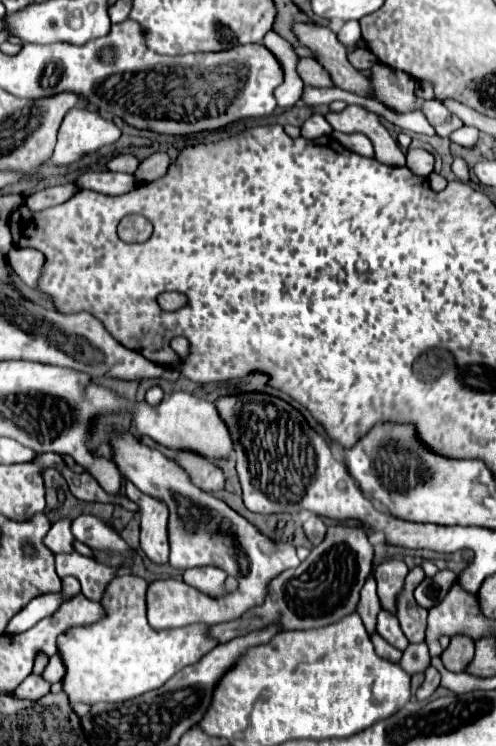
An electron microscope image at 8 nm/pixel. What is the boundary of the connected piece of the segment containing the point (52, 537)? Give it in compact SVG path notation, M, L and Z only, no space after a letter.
M68 518L56 521L46 535L46 547L54 553L74 553L74 536L71 531L71 520Z

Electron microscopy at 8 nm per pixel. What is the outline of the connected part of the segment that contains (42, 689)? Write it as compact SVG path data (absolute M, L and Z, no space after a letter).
M32 673L30 677L26 677L22 681L22 685L16 689L16 697L22 697L22 699L30 699L30 701L38 701L42 695L46 695L50 691L52 683L46 681L42 675L36 675Z

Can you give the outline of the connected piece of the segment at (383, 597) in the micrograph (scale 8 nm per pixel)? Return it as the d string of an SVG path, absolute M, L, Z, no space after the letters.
M388 559L378 565L374 565L374 579L378 583L378 597L380 603L386 611L396 611L394 609L394 597L404 585L404 577L408 573L408 567L400 559Z

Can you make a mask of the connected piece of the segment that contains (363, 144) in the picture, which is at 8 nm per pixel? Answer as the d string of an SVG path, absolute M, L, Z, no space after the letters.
M334 131L332 133L346 149L354 151L354 153L360 153L360 155L366 155L366 157L374 157L374 147L370 143L370 139L362 133L352 133L352 135L346 135L346 133L338 133Z

